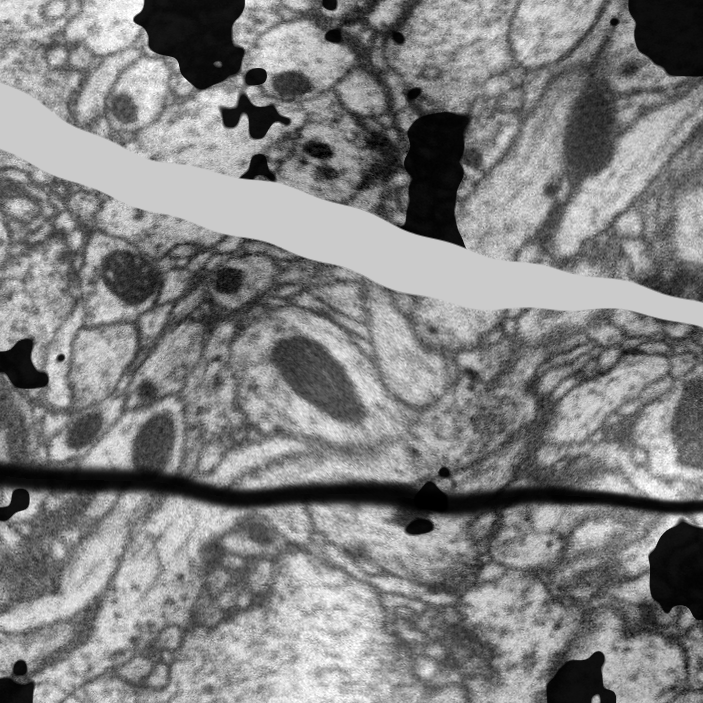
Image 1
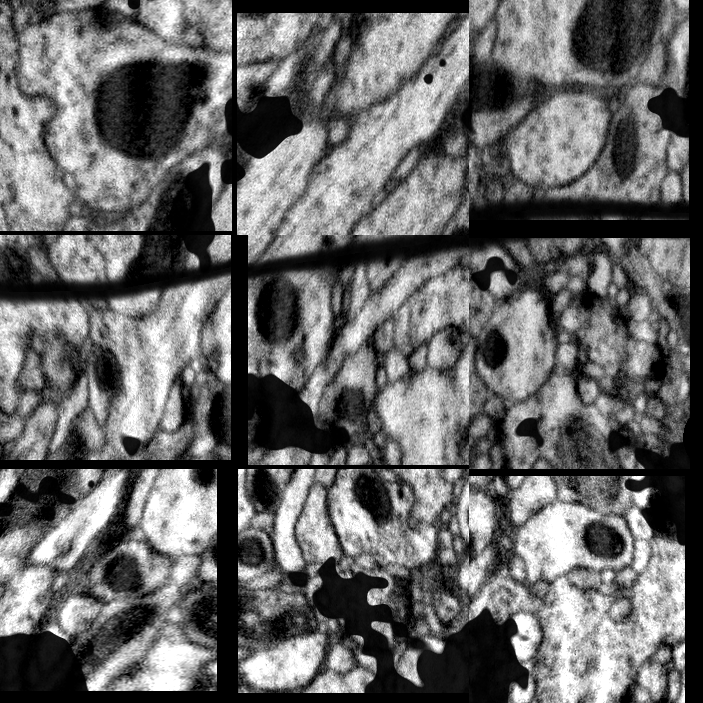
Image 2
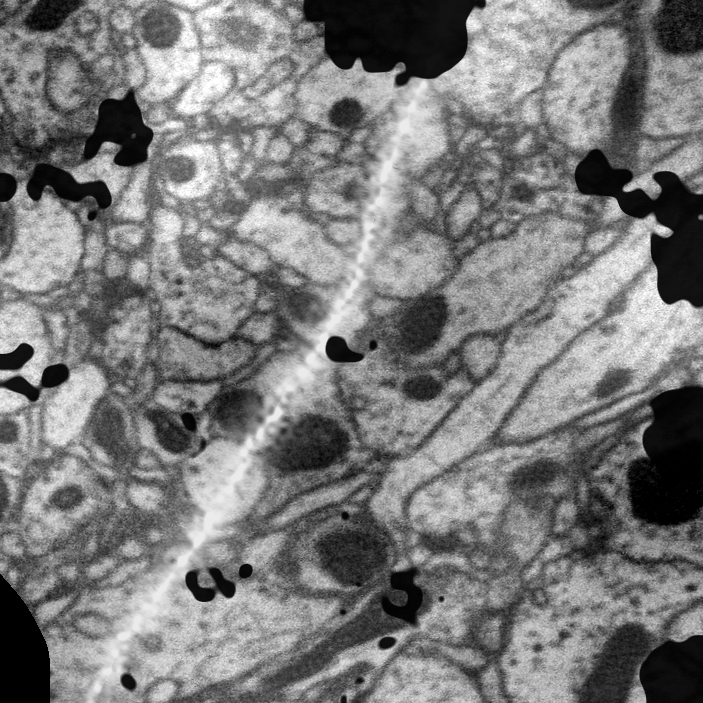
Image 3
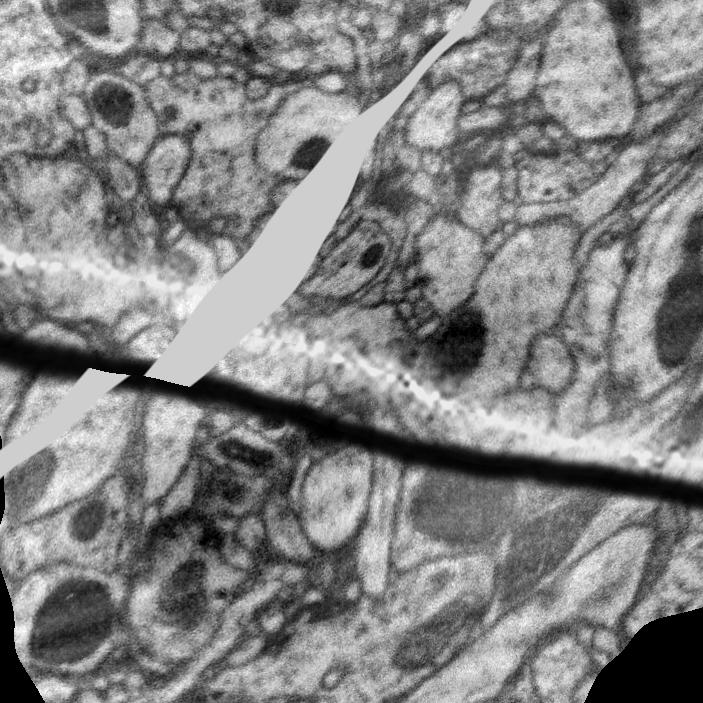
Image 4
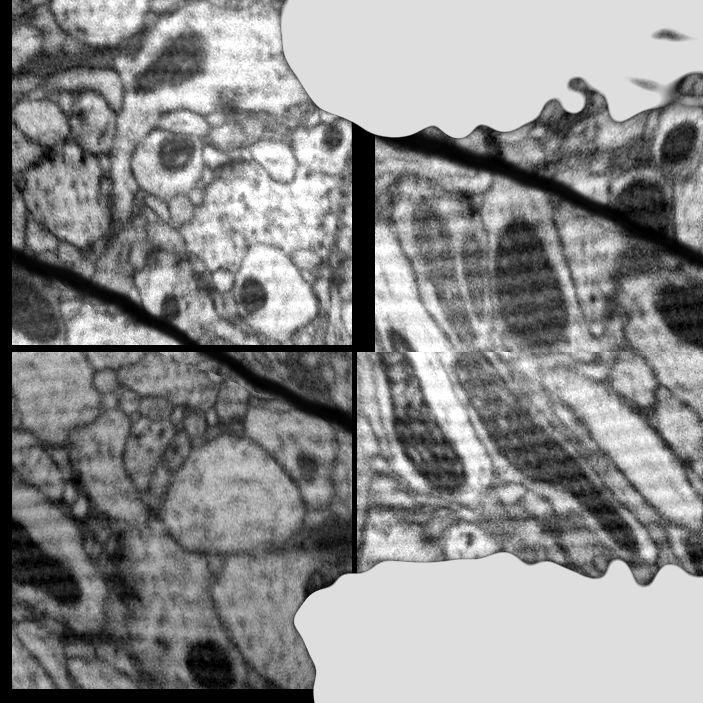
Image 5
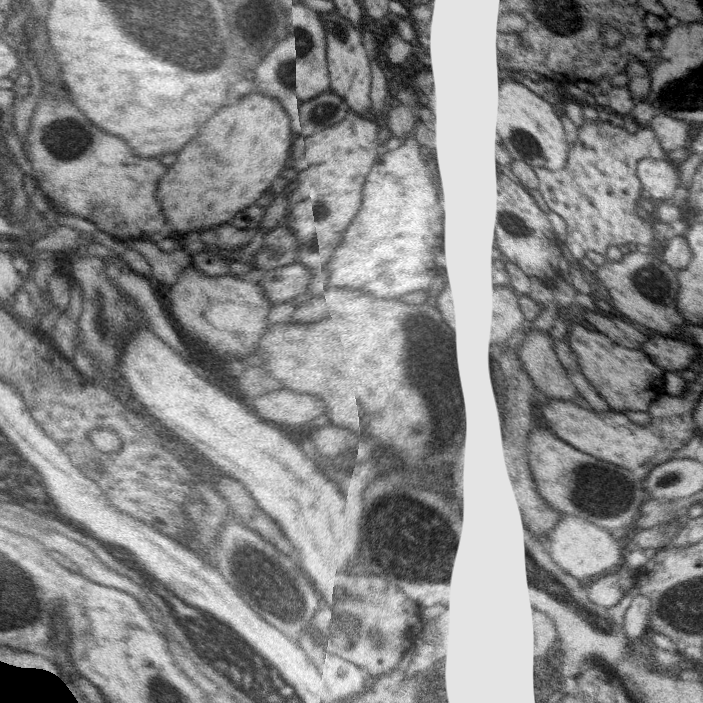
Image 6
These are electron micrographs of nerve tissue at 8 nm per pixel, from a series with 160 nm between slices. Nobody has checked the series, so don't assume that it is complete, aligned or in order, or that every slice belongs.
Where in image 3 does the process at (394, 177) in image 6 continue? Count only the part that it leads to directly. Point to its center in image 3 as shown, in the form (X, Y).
(417, 260)

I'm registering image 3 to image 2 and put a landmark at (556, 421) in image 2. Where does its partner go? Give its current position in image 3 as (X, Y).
(276, 57)

